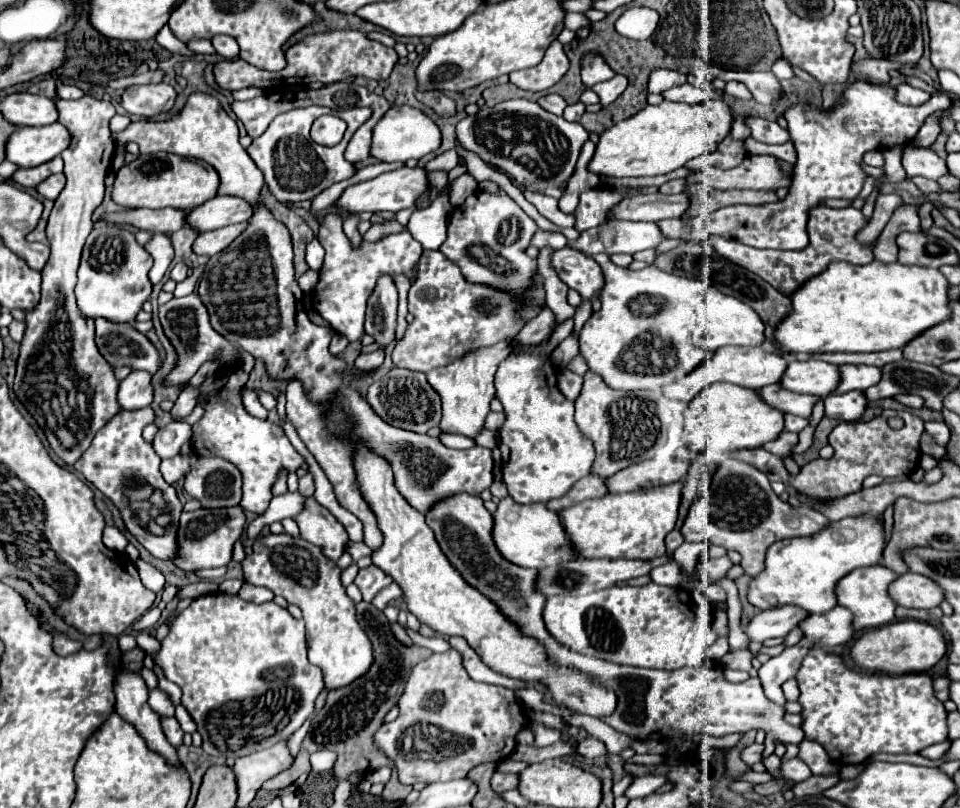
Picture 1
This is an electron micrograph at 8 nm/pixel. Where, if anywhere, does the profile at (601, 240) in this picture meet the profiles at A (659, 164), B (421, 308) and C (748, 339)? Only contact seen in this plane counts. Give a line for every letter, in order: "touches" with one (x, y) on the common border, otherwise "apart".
A: apart
B: apart
C: touches (599, 253)

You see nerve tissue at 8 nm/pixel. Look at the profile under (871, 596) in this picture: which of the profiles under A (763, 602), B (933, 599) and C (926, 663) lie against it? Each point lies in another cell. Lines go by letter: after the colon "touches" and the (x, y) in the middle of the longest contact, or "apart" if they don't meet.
A: touches (849, 573)
B: touches (889, 591)
C: touches (880, 626)

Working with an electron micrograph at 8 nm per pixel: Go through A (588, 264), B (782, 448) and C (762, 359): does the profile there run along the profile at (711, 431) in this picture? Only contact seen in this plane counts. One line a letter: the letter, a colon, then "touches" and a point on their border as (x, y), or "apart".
A: apart
B: touches (773, 439)
C: touches (742, 386)

